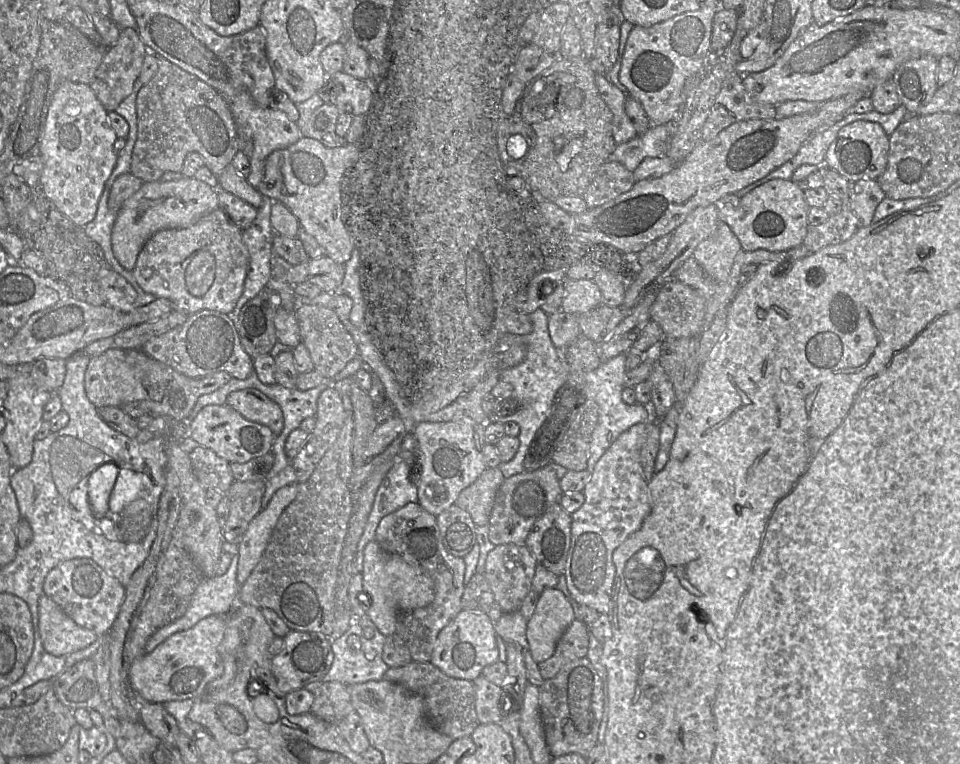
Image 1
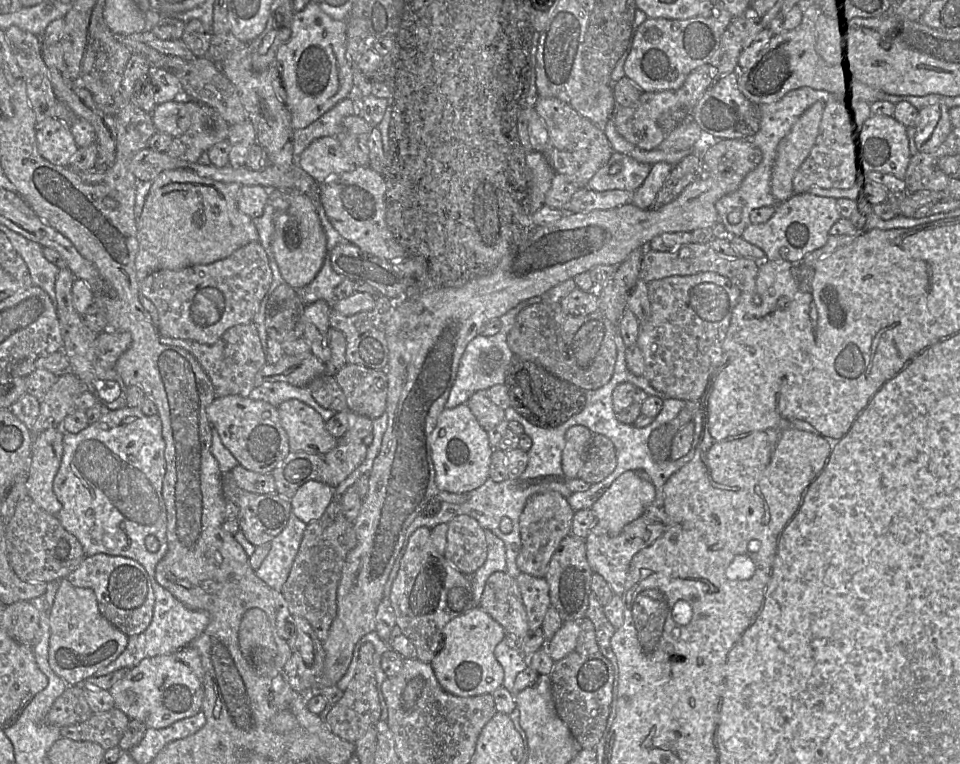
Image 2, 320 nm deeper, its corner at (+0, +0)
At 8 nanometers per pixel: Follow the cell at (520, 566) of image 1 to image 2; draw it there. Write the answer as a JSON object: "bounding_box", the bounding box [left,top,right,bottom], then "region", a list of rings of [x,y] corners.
{"bounding_box":[515,572,551,630],"region":[[[522,572],[515,579],[526,610],[529,630],[542,628],[545,614],[551,606],[549,584],[544,578]]]}

